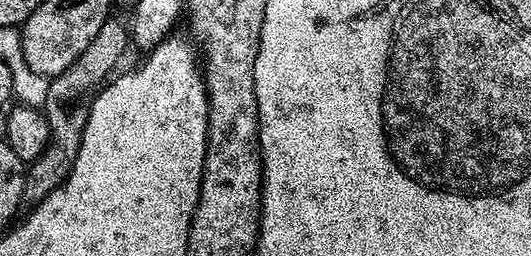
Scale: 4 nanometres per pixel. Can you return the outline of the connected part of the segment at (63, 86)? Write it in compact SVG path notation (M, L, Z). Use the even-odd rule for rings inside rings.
M108 18L104 22L101 30L97 30L93 42L85 46L81 58L77 58L77 62L73 62L69 70L61 70L61 74L49 79L49 94L45 96L41 111L43 117L49 122L51 140L47 143L45 151L26 165L25 186L23 187L24 205L40 204L50 192L60 188L69 178L71 167L77 158L83 131L87 125L91 104L99 89L108 83L109 77L120 67L118 66L119 56L126 54L127 44L129 48L128 25L124 21L122 24L121 21L115 19Z

